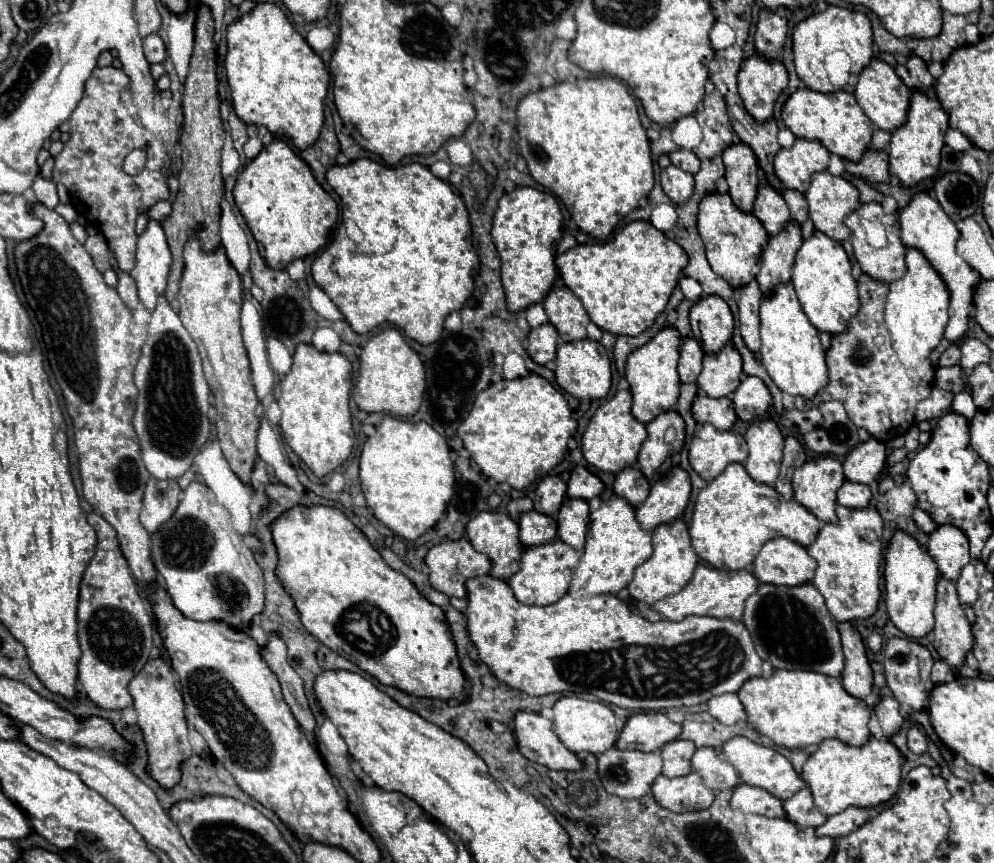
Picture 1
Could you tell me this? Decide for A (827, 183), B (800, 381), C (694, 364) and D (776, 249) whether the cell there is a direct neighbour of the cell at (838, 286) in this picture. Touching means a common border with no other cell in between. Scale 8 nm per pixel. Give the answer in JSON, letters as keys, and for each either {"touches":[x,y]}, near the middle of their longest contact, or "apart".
{"A":{"touches":[828,235]},"B":{"touches":[802,307]},"C":"apart","D":{"touches":[793,259]}}

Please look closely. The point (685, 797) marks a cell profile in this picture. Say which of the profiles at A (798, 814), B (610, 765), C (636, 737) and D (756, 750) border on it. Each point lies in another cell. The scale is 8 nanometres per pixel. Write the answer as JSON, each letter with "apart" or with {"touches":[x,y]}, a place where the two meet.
{"A":"apart","B":{"touches":[654,781]},"C":"apart","D":"apart"}

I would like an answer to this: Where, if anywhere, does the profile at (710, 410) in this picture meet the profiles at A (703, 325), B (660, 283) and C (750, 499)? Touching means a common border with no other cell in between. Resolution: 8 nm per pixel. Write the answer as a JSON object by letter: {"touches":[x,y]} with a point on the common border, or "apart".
{"A":"apart","B":"apart","C":"apart"}

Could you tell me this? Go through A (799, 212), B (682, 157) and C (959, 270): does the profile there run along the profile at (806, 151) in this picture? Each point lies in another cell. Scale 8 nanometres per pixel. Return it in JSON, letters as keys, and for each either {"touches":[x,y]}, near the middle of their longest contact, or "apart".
{"A":{"touches":[794,189]},"B":"apart","C":"apart"}

